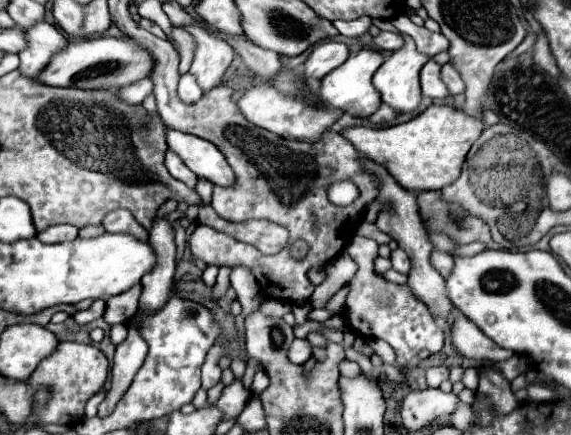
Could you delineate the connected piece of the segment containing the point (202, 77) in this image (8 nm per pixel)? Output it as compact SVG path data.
M188 25L184 27L196 41L194 49L194 61L192 61L189 72L196 77L197 83L202 87L204 93L208 93L212 87L218 85L218 81L224 77L228 65L232 63L232 47L218 39L212 37L206 29L198 25Z

